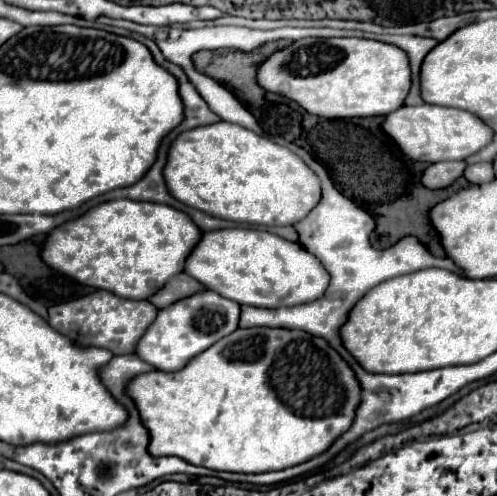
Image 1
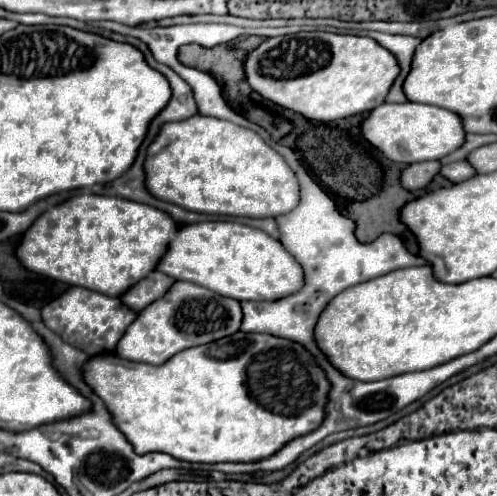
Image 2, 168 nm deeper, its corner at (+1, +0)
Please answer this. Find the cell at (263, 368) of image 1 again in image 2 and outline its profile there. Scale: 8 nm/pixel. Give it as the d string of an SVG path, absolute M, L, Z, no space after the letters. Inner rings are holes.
M244 331L204 347L180 351L180 355L164 365L144 365L120 359L118 355L98 355L86 363L84 379L106 401L116 427L132 441L138 455L160 451L190 463L254 463L274 455L292 439L320 427L330 387L324 369L300 343L268 333Z

